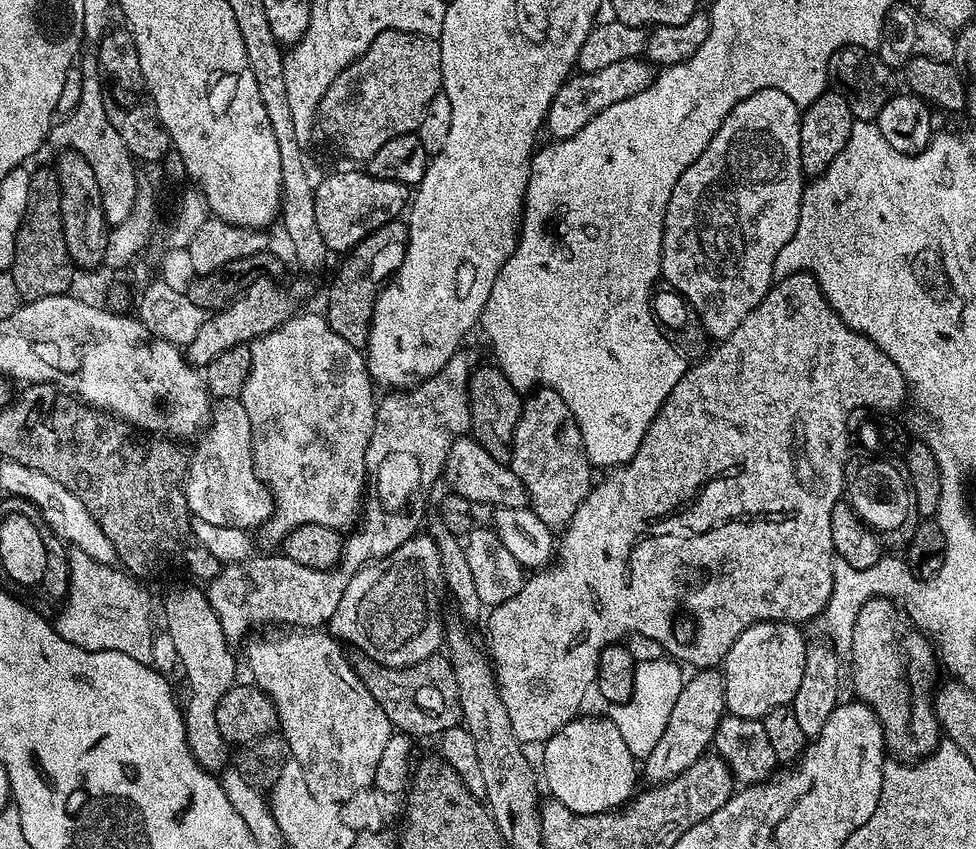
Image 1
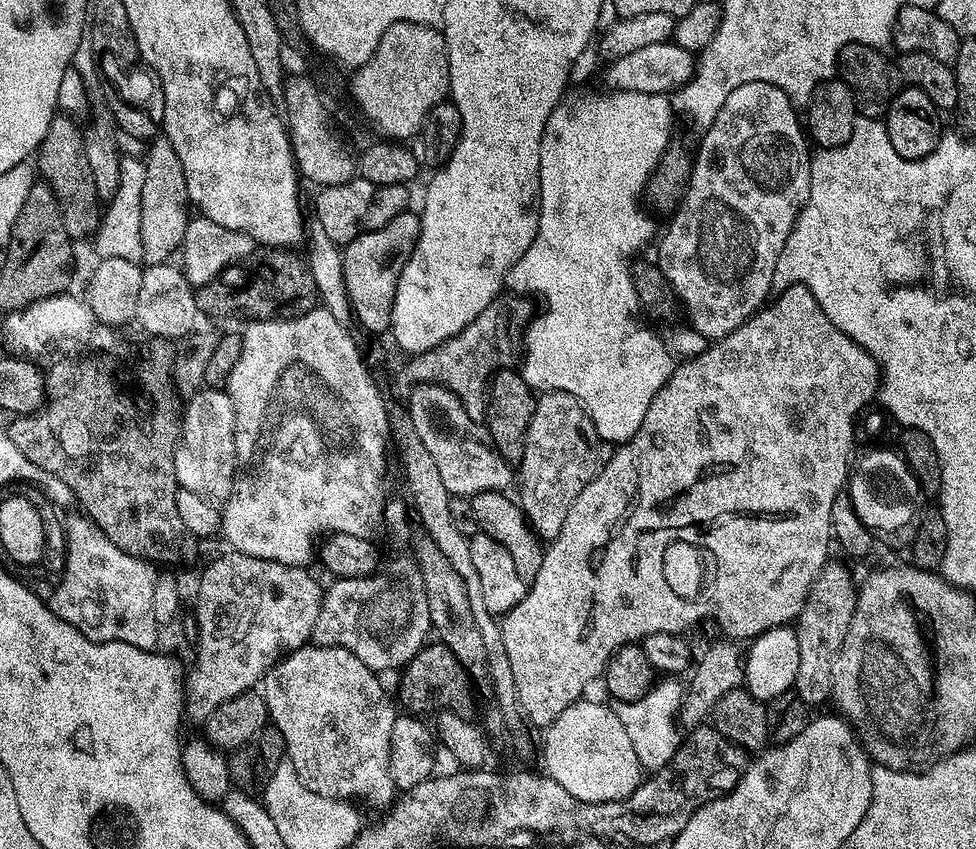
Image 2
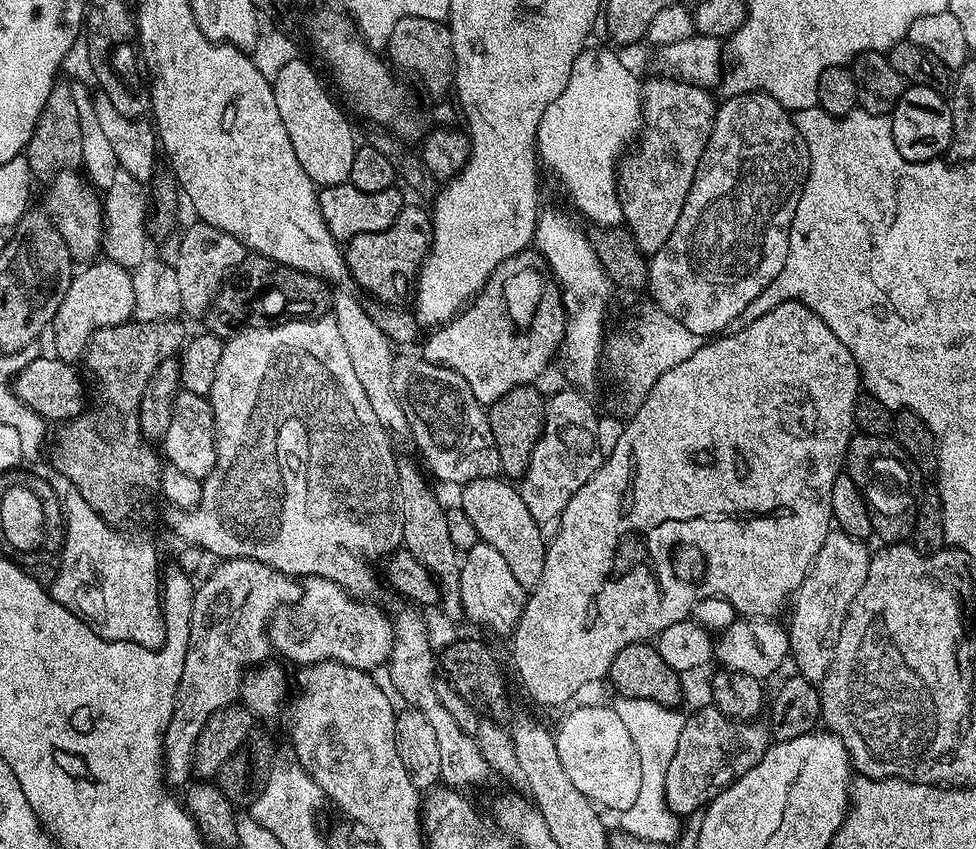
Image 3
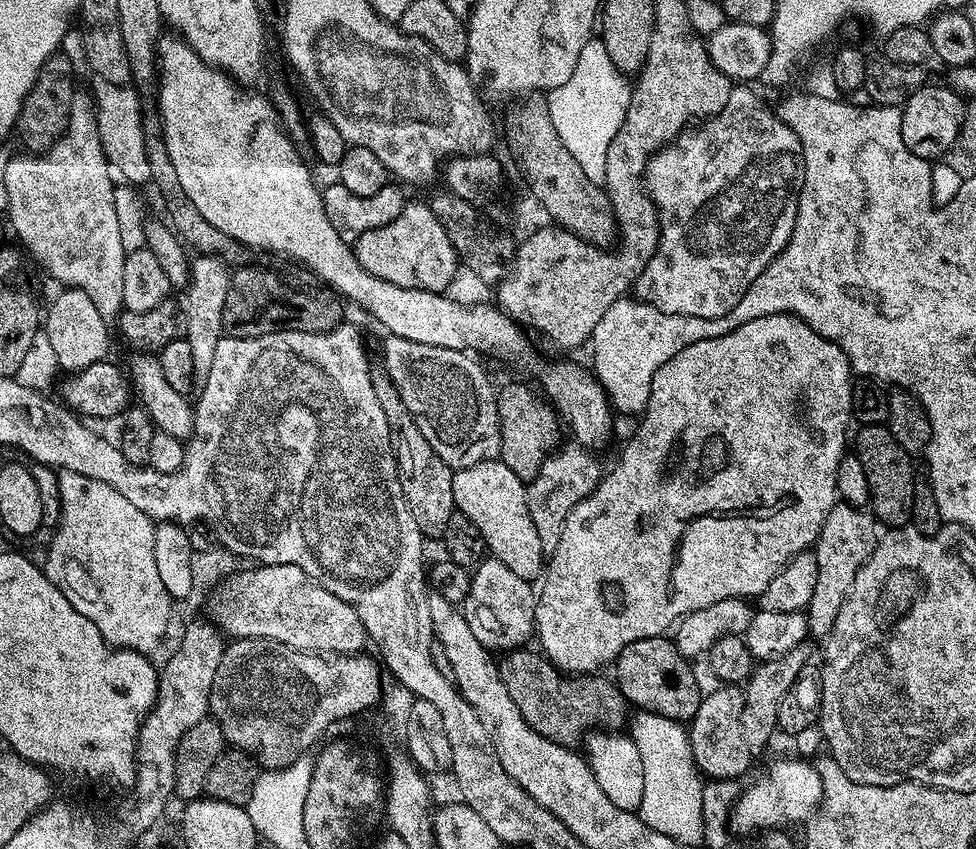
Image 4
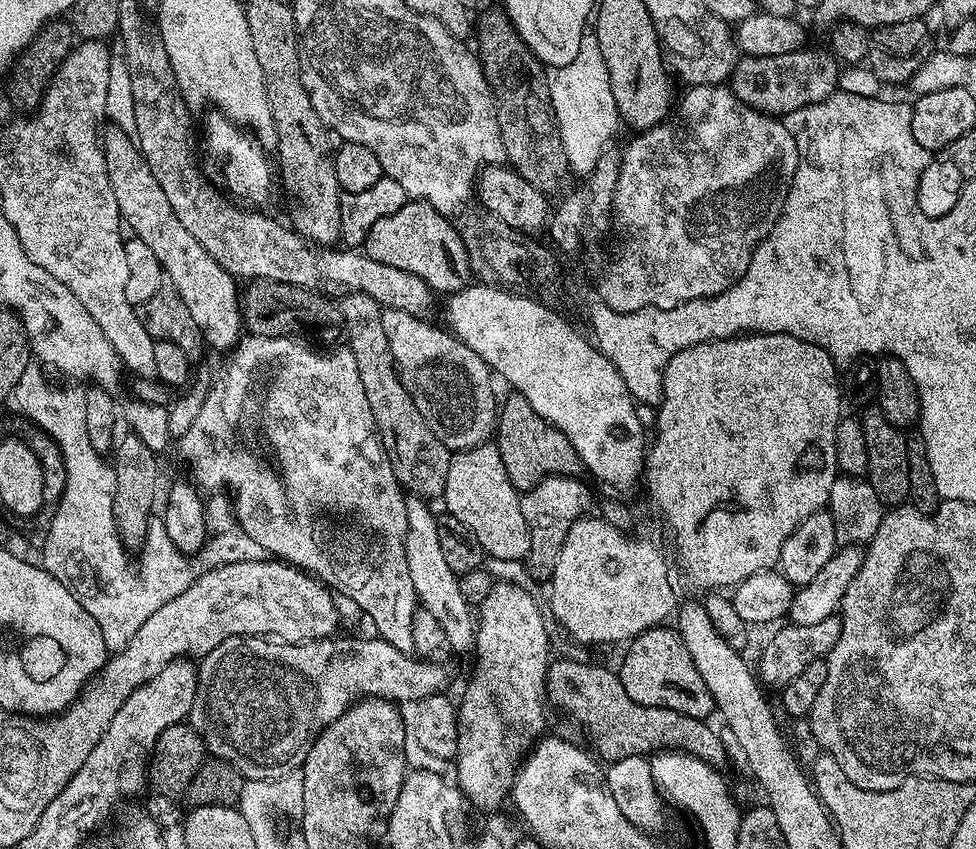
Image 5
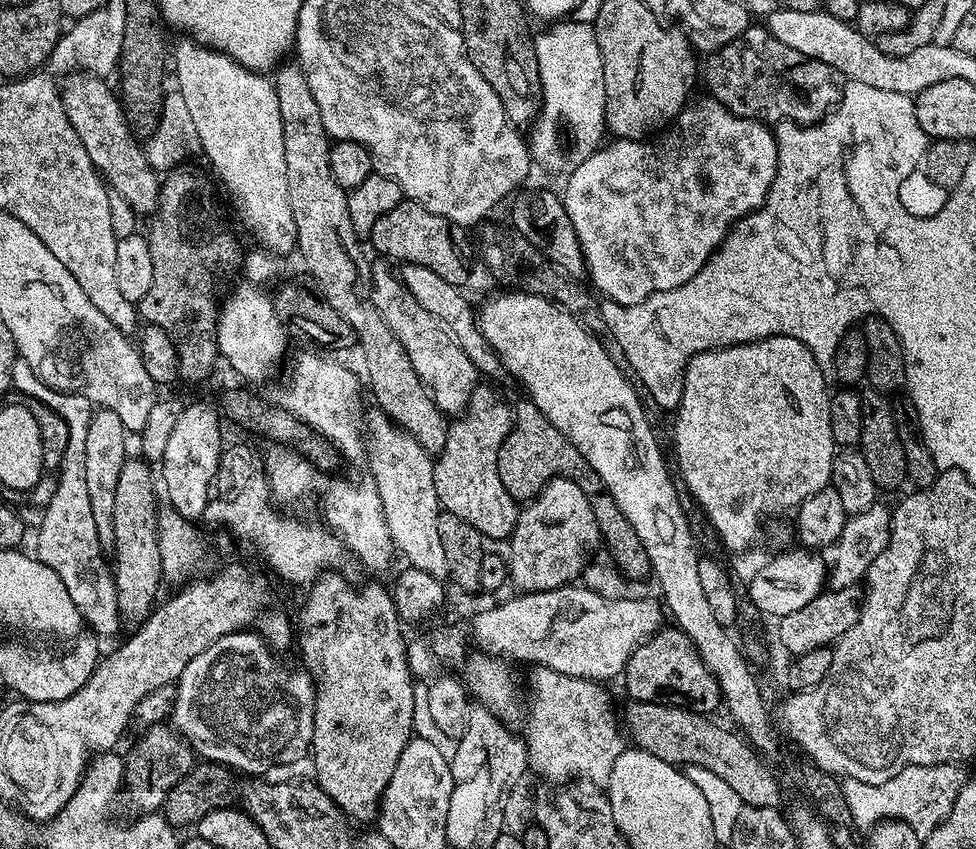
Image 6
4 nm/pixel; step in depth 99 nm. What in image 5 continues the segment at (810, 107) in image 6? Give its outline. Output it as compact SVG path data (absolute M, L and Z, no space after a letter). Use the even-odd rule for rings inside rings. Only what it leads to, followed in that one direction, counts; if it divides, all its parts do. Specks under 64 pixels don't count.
M744 56L737 59L736 69L732 71L730 77L730 87L732 92L746 106L750 106L759 112L767 112L769 116L783 118L794 110L802 110L802 106L814 106L826 98L830 98L832 93L837 91L840 80L840 72L830 65L824 64L820 56L813 60L808 60L804 68L808 72L820 72L820 80L800 80L797 84L791 84L790 81L784 80L780 84L780 64L779 56Z

